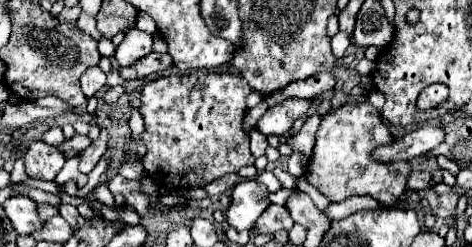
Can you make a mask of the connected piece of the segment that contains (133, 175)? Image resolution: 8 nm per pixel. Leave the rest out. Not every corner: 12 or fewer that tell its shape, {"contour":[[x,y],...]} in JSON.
{"contour":[[123,163],[119,175],[137,181],[143,173],[141,163]]}

